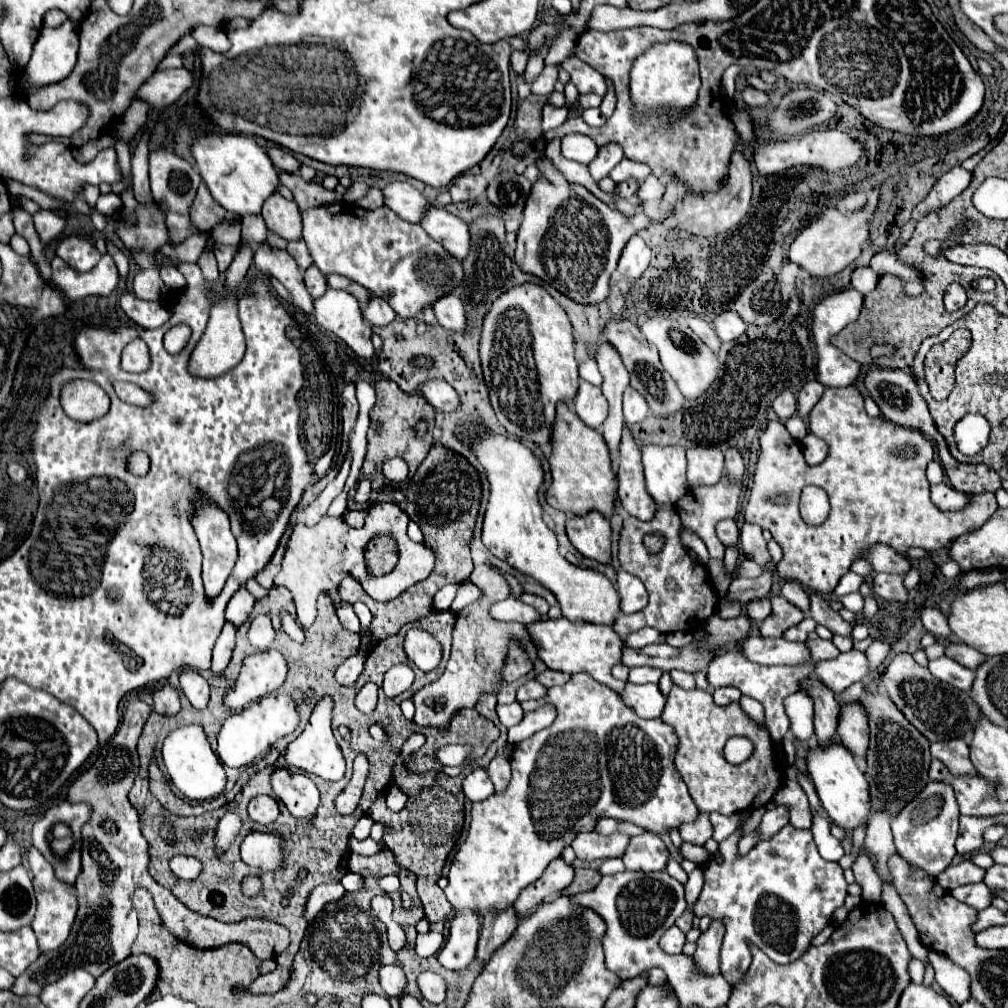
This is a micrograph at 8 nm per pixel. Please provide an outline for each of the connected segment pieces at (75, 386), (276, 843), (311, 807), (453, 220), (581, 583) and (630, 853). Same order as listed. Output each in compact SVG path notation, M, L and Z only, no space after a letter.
M76 379L64 385L62 389L62 407L64 411L80 423L96 421L108 413L110 397L104 393L104 389L94 381Z
M252 831L242 841L242 861L260 871L278 871L284 867L282 843L278 833Z
M284 767L274 769L270 783L278 799L288 807L292 817L312 823L316 817L316 807L320 803L318 787L304 773L292 773Z
M432 207L428 215L422 219L422 229L434 241L440 241L446 247L446 251L458 257L460 261L464 259L464 255L468 255L468 245L470 245L468 223L464 223L454 213Z
M482 421L470 423L468 427L458 425L454 435L476 455L490 483L490 499L482 527L482 543L488 551L552 591L562 615L570 621L612 625L614 615L620 611L620 597L614 585L602 573L568 563L556 549L558 541L554 531L542 519L538 489L544 483L544 471L534 453L518 439L488 431Z
M642 833L632 837L622 859L630 871L662 871L670 859L670 851L658 835Z

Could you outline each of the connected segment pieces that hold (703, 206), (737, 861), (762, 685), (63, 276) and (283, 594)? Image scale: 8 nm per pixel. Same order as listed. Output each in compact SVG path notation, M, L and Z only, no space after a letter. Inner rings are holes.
M734 151L728 163L728 179L724 179L724 187L720 187L720 191L710 191L708 195L684 195L676 203L672 211L672 217L676 219L676 227L680 231L688 231L692 235L700 235L708 239L736 227L748 215L752 185L754 185L752 169L754 169L752 159L746 159L742 151Z
M742 813L738 829L728 839L718 843L718 851L710 855L708 863L700 865L704 873L704 887L694 905L694 915L714 915L714 919L720 919L724 923L726 933L722 939L720 967L722 967L722 977L730 985L740 983L744 973L748 971L748 965L752 961L748 943L758 945L776 963L790 963L798 959L810 947L812 937L816 937L828 925L832 911L844 905L846 885L848 885L844 881L842 867L838 863L830 863L820 857L810 829L804 831L786 825L772 839L764 839L756 847L752 847L746 855L740 855L738 841L742 837L742 825L748 817L750 817L748 813ZM718 855L722 857L722 863L716 863Z
M820 637L814 639L814 641L808 639L808 641L806 641L806 647L808 647L808 651L810 651L810 661L808 661L808 663L800 663L800 665L772 665L772 667L748 663L748 661L740 655L738 649L732 649L732 651L728 651L728 653L724 653L724 655L720 655L720 657L714 657L714 659L710 661L706 679L708 679L710 687L714 687L714 689L718 689L718 687L736 687L736 689L740 689L742 695L760 701L762 707L764 707L766 727L768 727L768 731L770 731L770 737L772 737L774 741L780 741L780 739L788 733L788 729L790 729L790 721L788 721L788 717L786 717L786 713L784 713L784 705L782 705L784 699L786 699L788 695L792 695L792 693L798 691L798 687L800 687L800 683L804 681L804 677L810 677L810 675L814 673L814 665L816 665L818 661L834 659L834 657L840 655L840 651L836 649L836 645L834 645L832 641L826 641L826 639L820 639Z
M104 255L100 259L100 263L86 273L72 269L60 257L52 259L51 267L53 271L52 284L72 301L81 297L84 299L88 295L106 297L118 287L118 281L120 281L118 269L110 255Z
M274 587L274 589L270 589L268 597L266 597L266 599L260 599L260 601L270 601L270 603L272 603L272 607L264 607L264 609L268 609L266 615L272 619L272 625L274 625L274 629L276 629L278 633L282 631L282 627L280 627L280 623L278 623L278 613L280 613L280 611L288 611L290 615L296 615L292 595L290 595L290 591L288 591L286 587Z

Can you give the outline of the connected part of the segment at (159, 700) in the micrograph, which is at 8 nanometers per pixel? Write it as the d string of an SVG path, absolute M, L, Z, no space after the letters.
M164 685L160 691L154 693L154 711L162 715L176 715L180 711L178 691L170 685Z

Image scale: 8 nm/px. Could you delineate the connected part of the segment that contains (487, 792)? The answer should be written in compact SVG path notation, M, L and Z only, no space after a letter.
M476 767L470 775L466 775L464 779L464 793L468 801L484 801L494 793L494 785L486 773L484 767Z

